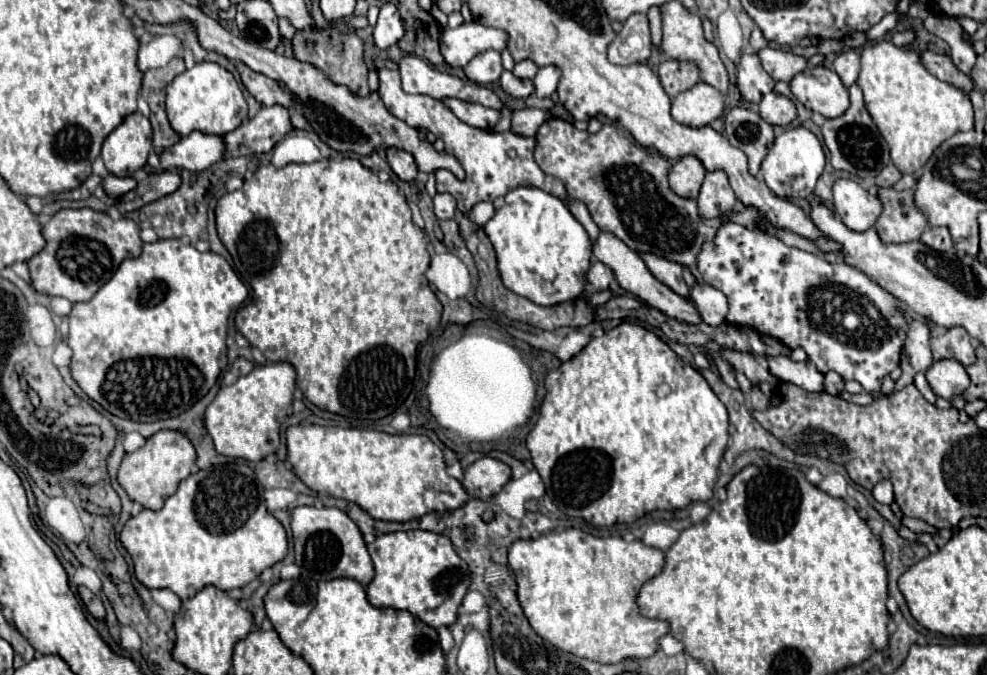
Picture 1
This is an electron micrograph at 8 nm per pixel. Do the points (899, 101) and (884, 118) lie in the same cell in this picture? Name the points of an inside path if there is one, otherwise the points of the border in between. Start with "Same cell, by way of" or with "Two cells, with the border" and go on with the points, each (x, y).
Same cell, by way of (887, 124)

